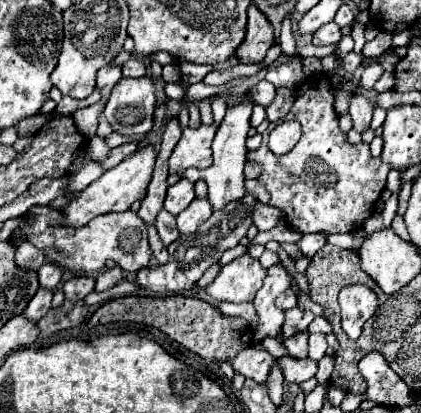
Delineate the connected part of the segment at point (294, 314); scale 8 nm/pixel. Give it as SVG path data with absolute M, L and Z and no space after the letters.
M298 307L284 311L284 317L286 317L286 319L284 319L284 327L282 327L284 339L292 337L294 333L306 331L308 325L310 325L310 321L314 321L314 315L312 315L310 311L302 311L302 309L298 309Z

